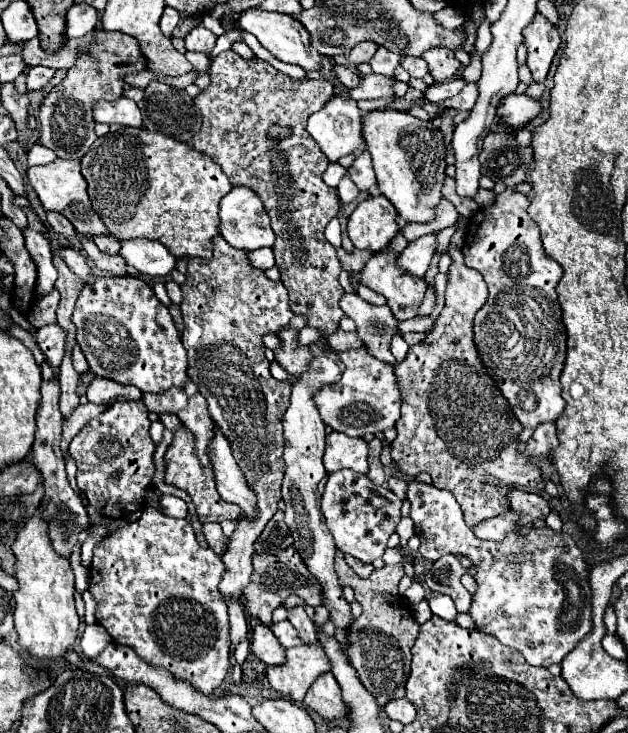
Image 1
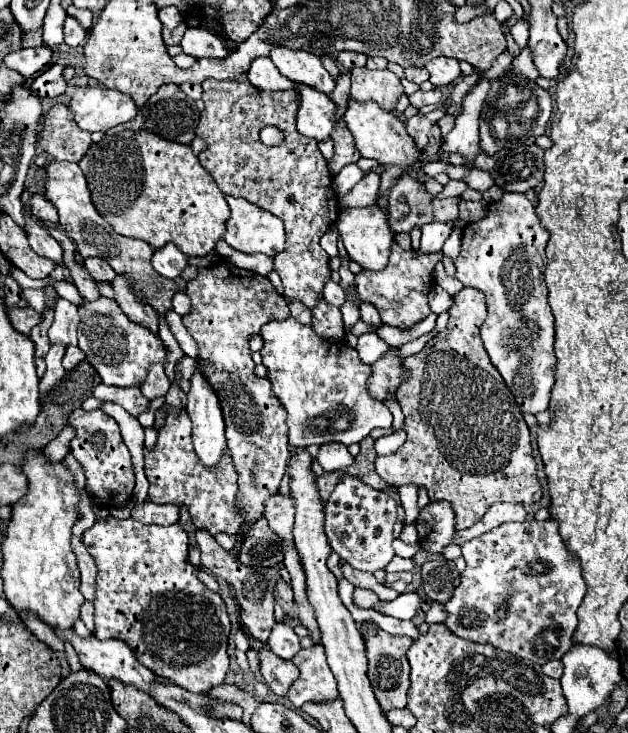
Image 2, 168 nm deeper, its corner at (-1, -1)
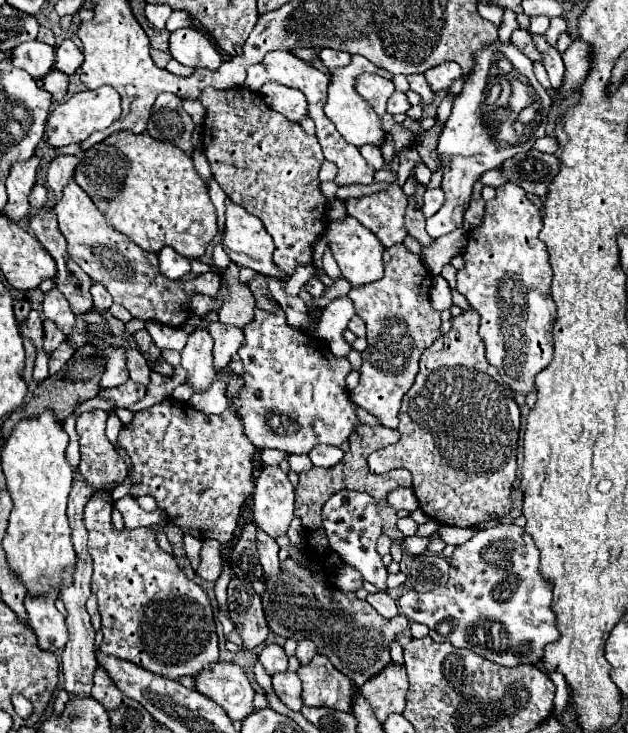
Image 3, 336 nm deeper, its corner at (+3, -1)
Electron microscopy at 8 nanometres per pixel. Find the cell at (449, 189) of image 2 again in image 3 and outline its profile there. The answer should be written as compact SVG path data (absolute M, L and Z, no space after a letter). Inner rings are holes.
M426 187L426 191L424 191L424 207L422 207L424 215L426 215L426 217L434 215L434 213L444 205L444 199L446 199L446 197L444 197L442 187L436 187L436 189Z

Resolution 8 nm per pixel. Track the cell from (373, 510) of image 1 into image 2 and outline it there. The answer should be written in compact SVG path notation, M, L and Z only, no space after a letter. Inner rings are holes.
M346 475L330 495L326 505L326 523L324 531L328 537L330 547L354 569L374 573L384 569L392 557L392 527L396 523L396 501L384 493L376 491L374 487L362 483L356 477Z

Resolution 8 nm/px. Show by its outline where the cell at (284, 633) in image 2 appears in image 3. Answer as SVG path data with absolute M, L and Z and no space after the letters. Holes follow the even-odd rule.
M268 643L262 651L260 651L260 663L266 667L266 671L270 675L278 673L278 671L286 671L288 669L288 655L284 651L282 645L276 643Z

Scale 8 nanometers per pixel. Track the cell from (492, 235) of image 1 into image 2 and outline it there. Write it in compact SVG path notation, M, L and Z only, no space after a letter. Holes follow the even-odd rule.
M504 193L500 201L488 207L488 215L476 223L468 223L462 235L462 251L456 259L456 277L466 285L486 295L488 319L480 329L484 349L488 351L494 367L506 381L506 387L516 397L522 411L540 413L548 409L550 389L554 385L554 315L548 305L548 287L544 281L544 249L548 243L548 231L540 225L534 205L524 193Z

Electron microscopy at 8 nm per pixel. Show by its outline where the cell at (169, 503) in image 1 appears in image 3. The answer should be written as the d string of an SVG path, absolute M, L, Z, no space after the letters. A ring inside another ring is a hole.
M124 497L114 501L116 509L122 513L124 517L124 525L130 529L136 527L150 527L150 525L166 525L168 523L168 515L162 509L154 509L154 511L144 511L132 497Z

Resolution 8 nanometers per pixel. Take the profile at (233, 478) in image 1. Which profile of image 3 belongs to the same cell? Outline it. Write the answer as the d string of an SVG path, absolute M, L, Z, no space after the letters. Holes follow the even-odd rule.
M206 327L196 329L190 337L186 347L180 351L182 367L186 371L186 385L192 387L194 393L206 393L212 383L216 381L214 359L212 359L212 337Z

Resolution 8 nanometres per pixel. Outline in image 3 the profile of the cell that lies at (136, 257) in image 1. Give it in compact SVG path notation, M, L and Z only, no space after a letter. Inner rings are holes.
M164 247L158 253L160 261L160 273L166 275L168 279L182 279L184 275L190 273L190 259L178 255L172 247Z

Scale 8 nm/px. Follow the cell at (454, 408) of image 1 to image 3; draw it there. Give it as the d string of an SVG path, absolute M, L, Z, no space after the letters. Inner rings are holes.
M470 307L450 321L452 329L422 353L420 371L402 399L400 441L372 453L368 467L376 475L398 467L408 469L420 509L430 519L442 525L472 527L490 513L508 515L512 511L520 407L496 367L486 361L478 335L478 311Z

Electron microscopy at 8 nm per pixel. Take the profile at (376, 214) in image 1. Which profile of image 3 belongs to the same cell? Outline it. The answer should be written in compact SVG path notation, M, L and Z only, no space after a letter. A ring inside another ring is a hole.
M346 215L344 219L328 221L326 239L328 239L328 245L332 247L334 259L338 261L342 275L348 281L352 281L352 285L366 285L366 283L382 279L382 275L384 275L384 263L382 263L384 247L382 247L382 243L378 243L378 237L372 231L368 231L356 217Z

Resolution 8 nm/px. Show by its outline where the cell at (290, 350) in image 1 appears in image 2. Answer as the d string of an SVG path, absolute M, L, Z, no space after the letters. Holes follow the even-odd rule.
M294 317L272 319L262 327L260 337L264 347L260 349L262 365L266 367L266 379L272 383L272 391L288 413L288 443L292 447L310 447L324 443L342 443L352 445L360 443L376 427L392 427L392 413L380 401L370 399L366 381L370 377L370 365L364 365L356 349L348 347L344 341L324 341L320 339L310 325L302 325Z

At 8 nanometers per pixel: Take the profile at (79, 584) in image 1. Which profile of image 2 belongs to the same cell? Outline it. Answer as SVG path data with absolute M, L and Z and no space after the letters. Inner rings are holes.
M85 601L80 608L80 618L85 624L86 628L92 633L95 630L94 624L94 606L92 602Z

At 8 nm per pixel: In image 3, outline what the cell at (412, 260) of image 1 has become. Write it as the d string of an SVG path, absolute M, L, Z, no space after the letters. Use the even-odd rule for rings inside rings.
M494 43L488 49L478 53L476 67L466 77L464 89L454 101L452 115L448 117L446 127L436 147L442 159L442 167L444 167L442 189L446 191L446 203L442 205L438 213L434 213L426 221L426 231L430 237L438 239L462 225L462 215L468 207L472 185L478 181L478 177L484 171L496 169L500 167L502 161L514 157L516 153L532 149L534 141L546 135L546 115L550 107L552 107L552 99L546 93L546 89L538 83L538 79L534 77L532 61L526 55L522 55L512 43L508 45ZM502 59L508 61L510 67L518 71L526 79L526 85L530 87L530 105L520 107L520 111L510 105L512 85L506 79L506 73L500 73Z

